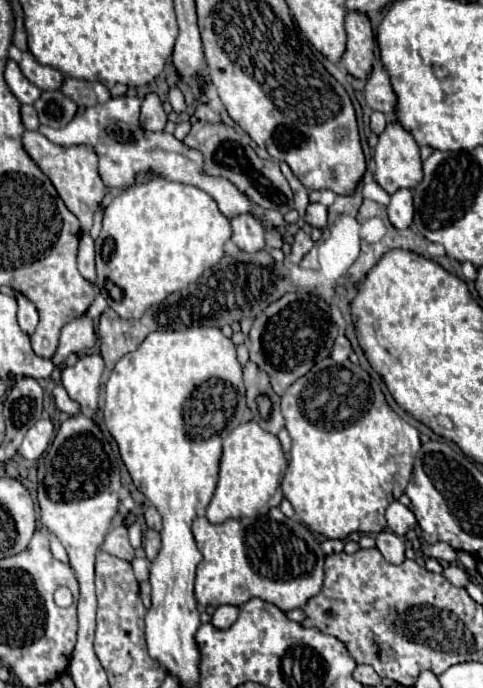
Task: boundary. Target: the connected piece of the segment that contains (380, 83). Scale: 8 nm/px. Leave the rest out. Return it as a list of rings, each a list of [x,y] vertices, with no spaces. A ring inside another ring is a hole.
[[[373,71],[365,85],[365,101],[373,111],[381,111],[385,115],[395,113],[397,95],[391,87],[387,71]]]

